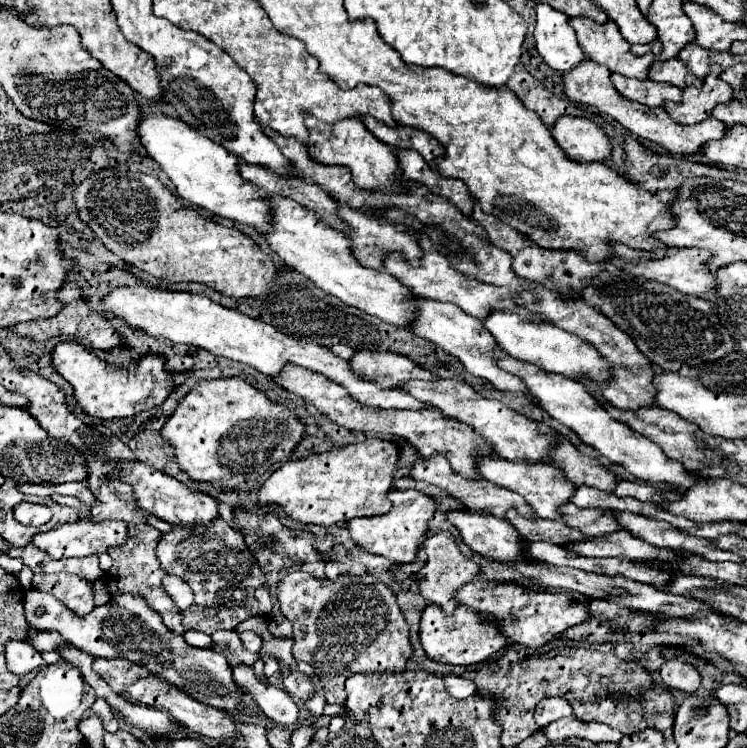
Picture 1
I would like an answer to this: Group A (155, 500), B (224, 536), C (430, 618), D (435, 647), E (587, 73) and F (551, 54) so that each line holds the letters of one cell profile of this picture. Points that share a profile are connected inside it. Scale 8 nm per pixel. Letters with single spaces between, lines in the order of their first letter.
A
B
C D
E
F

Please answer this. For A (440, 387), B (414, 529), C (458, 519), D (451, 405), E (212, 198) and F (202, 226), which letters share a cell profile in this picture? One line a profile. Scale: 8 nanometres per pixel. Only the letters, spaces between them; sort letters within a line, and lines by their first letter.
A D
B
C
E
F

